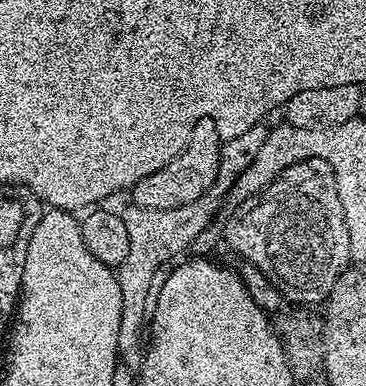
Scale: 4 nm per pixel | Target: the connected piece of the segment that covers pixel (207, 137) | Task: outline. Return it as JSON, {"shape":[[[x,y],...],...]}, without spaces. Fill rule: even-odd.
{"shape":[[[204,116],[186,139],[185,149],[178,152],[177,157],[170,160],[166,168],[155,170],[155,174],[147,174],[138,184],[132,185],[132,203],[147,210],[175,210],[179,206],[187,206],[187,202],[195,202],[195,198],[203,195],[211,182],[215,182],[222,143],[218,121]]]}

